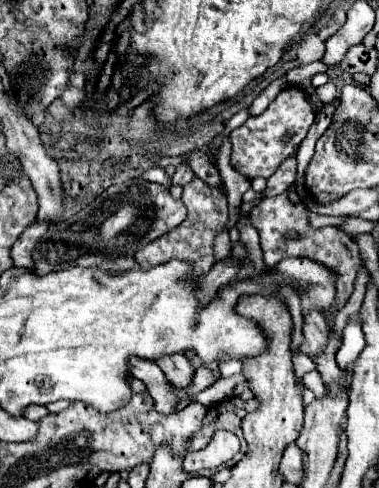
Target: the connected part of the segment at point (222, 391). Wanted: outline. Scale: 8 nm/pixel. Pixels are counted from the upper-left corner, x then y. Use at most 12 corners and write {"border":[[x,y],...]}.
{"border":[[242,373],[221,378],[197,395],[183,399],[178,411],[190,402],[207,408],[232,397],[232,389],[246,382]]}

